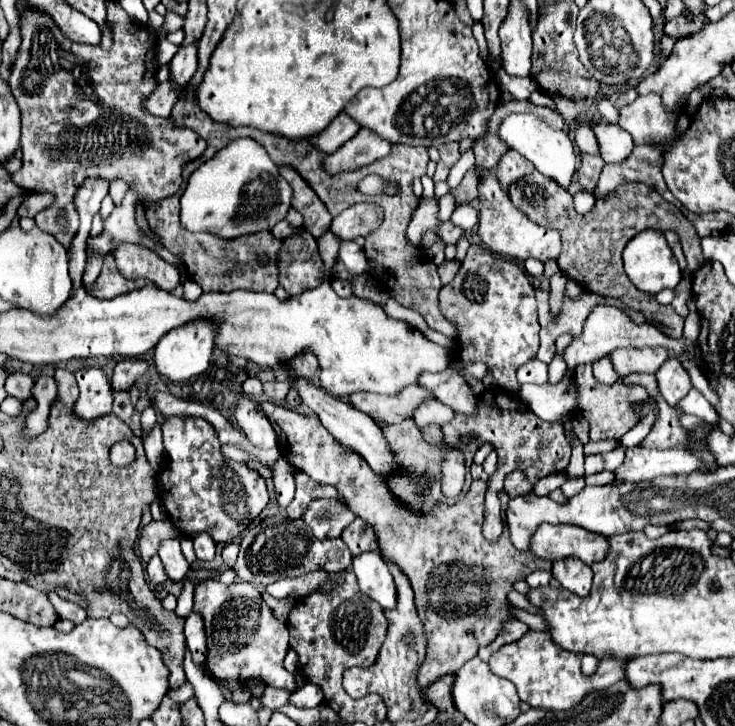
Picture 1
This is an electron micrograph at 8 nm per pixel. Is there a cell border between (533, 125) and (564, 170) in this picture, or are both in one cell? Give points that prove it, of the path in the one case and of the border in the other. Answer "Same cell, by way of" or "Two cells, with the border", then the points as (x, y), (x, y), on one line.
Same cell, by way of (547, 148)

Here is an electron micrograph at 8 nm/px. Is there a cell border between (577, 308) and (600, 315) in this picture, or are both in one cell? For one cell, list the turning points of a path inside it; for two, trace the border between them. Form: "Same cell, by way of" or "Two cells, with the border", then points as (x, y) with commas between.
Two cells, with the border (575, 338), (582, 333), (584, 321), (586, 321), (586, 317), (590, 315), (590, 311), (596, 305), (620, 307), (639, 325)

